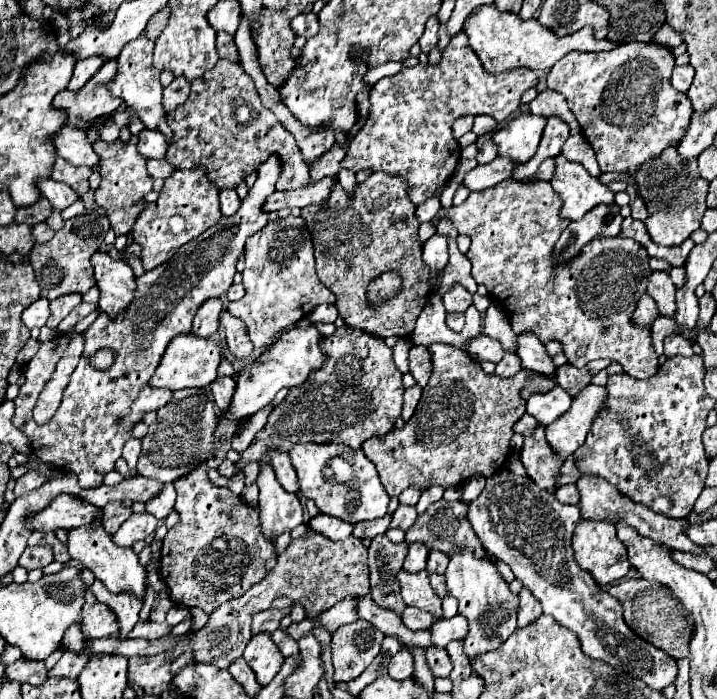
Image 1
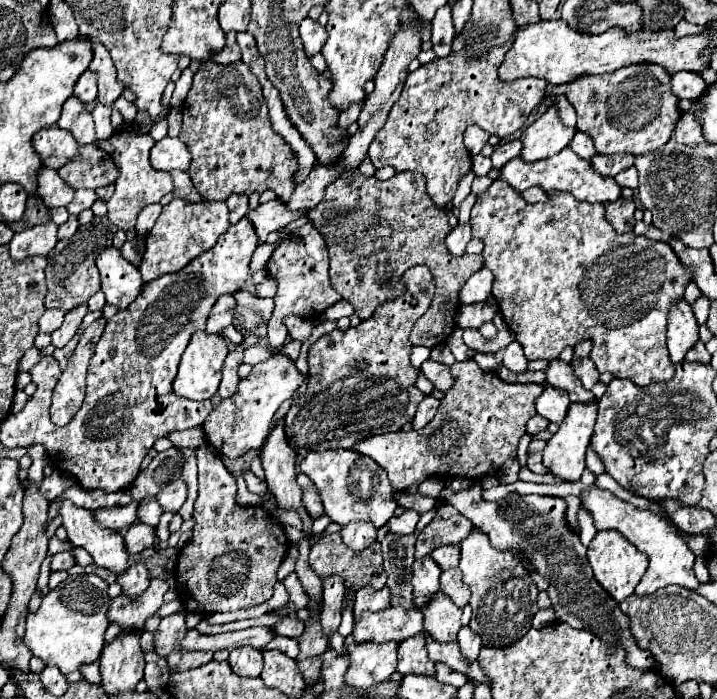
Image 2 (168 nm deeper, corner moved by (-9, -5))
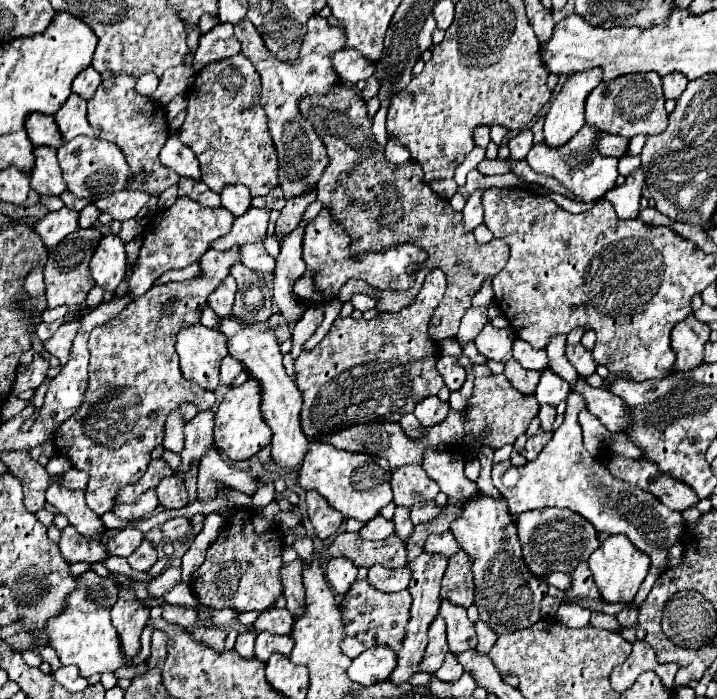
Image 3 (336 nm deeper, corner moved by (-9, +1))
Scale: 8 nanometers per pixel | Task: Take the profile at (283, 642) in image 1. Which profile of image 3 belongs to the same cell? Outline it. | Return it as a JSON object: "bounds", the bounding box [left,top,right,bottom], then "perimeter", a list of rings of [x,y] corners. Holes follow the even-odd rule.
{"bounds":[255,632,293,662],"perimeter":[[[259,632],[257,634],[255,658],[261,662],[267,662],[267,656],[271,656],[271,652],[281,652],[281,654],[289,656],[291,650],[293,650],[293,640],[289,634],[285,634],[285,636],[277,636],[271,632]]]}

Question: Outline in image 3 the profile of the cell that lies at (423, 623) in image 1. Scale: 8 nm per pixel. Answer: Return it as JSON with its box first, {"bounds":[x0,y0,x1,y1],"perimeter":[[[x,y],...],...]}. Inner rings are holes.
{"bounds":[341,582,411,658],"perimeter":[[[355,582],[349,590],[349,598],[343,600],[345,606],[345,642],[341,644],[341,650],[349,656],[355,658],[361,652],[365,652],[371,646],[377,644],[387,644],[391,650],[399,650],[405,638],[405,628],[411,618],[411,594],[407,590],[397,592],[397,594],[385,594],[363,582]]]}

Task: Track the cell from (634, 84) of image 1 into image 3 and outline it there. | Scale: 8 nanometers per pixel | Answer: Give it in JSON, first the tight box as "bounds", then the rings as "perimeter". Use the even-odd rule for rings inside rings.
{"bounds":[585,72,667,138],"perimeter":[[[655,72],[647,74],[627,74],[617,76],[613,80],[601,82],[585,100],[585,124],[623,138],[631,138],[637,134],[653,136],[661,134],[667,128],[667,112],[665,112],[665,96],[661,76]]]}

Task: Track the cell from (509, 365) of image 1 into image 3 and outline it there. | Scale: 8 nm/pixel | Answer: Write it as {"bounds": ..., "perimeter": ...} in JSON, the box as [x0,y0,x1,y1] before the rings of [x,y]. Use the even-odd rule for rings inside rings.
{"bounds":[503,358,541,394],"perimeter":[[[509,358],[507,362],[505,362],[505,372],[503,372],[505,376],[507,376],[507,380],[517,388],[517,390],[521,390],[521,392],[525,392],[525,394],[531,394],[531,392],[535,392],[535,388],[537,388],[537,384],[539,384],[539,378],[541,378],[541,370],[525,370],[525,368],[521,368],[519,366],[519,362],[517,360],[513,360],[513,358]]]}

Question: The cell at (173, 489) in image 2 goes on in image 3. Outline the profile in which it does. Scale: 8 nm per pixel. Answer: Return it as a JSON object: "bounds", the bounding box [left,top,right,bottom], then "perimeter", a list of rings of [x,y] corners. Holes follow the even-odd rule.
{"bounds":[175,410,213,482],"perimeter":[[[213,410],[199,412],[193,420],[185,424],[185,446],[179,452],[181,466],[175,474],[181,482],[185,482],[191,464],[199,462],[209,446],[213,446]]]}

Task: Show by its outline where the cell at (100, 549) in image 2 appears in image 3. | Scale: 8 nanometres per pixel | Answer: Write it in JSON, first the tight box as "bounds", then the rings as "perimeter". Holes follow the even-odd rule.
{"bounds":[47,476,107,540],"perimeter":[[[57,476],[51,478],[51,484],[47,488],[47,502],[59,510],[59,514],[67,516],[69,524],[75,526],[75,530],[85,536],[87,540],[105,540],[107,528],[101,524],[103,520],[91,512],[85,504],[83,490],[67,490],[57,486]]]}

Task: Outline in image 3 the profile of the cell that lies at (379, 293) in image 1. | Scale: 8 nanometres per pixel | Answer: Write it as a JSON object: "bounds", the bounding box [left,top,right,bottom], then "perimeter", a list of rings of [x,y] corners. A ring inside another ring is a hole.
{"bounds":[295,268,445,440],"perimeter":[[[431,268],[415,300],[399,312],[383,312],[373,320],[337,318],[325,338],[295,360],[297,388],[303,396],[301,430],[309,440],[367,422],[399,422],[415,404],[443,386],[435,368],[439,346],[427,338],[433,308],[445,294],[445,274]]]}

